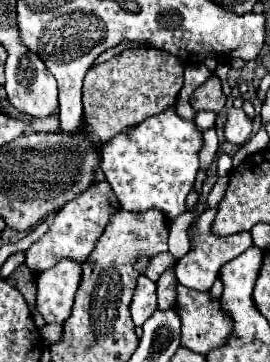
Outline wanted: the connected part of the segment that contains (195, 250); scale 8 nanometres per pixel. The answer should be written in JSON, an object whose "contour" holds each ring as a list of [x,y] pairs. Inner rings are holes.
{"contour":[[[207,209],[199,221],[195,223],[195,239],[197,243],[191,245],[189,253],[185,257],[181,257],[175,265],[175,273],[177,273],[177,281],[189,289],[197,289],[197,291],[209,291],[213,281],[219,277],[219,269],[235,259],[237,255],[241,255],[243,251],[247,251],[253,241],[251,241],[251,235],[249,233],[235,233],[231,237],[217,237],[213,231],[211,231],[211,225],[213,225],[213,219],[217,215],[217,209]]]}

